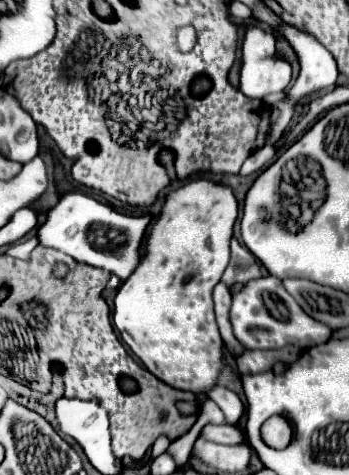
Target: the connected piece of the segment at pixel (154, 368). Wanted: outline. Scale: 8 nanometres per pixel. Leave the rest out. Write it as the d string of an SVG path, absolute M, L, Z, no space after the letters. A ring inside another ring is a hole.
M199 177L199 179L193 179L189 183L185 183L183 187L179 189L173 189L165 195L165 203L161 207L161 213L157 215L157 219L151 221L149 229L147 229L147 235L145 235L145 255L141 257L137 269L133 271L133 275L129 275L129 279L125 279L119 289L117 289L117 295L115 295L115 309L113 309L113 323L115 327L119 329L119 335L123 339L123 343L143 361L143 365L157 377L161 379L163 383L175 387L175 389L181 389L181 391L191 391L195 395L201 395L201 393L207 393L211 391L217 383L219 383L219 375L221 375L221 369L223 369L223 339L219 335L219 329L217 329L217 321L215 321L215 313L213 313L213 287L221 281L221 275L229 263L229 241L233 237L233 225L237 221L237 199L233 195L233 189L229 185L221 185L221 183L213 183L205 177ZM185 277L191 277L189 283L185 283Z

